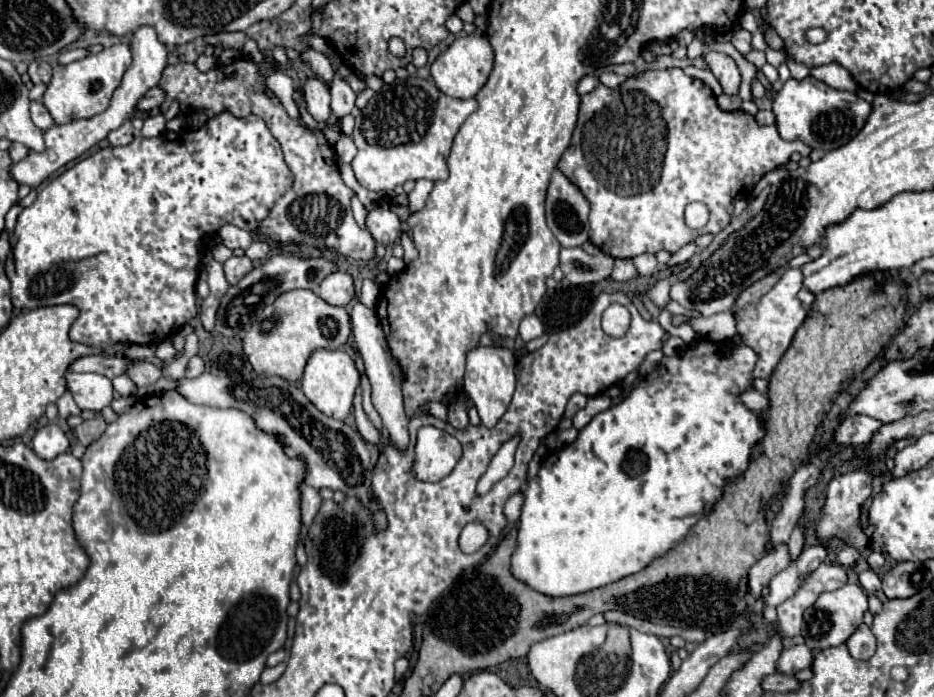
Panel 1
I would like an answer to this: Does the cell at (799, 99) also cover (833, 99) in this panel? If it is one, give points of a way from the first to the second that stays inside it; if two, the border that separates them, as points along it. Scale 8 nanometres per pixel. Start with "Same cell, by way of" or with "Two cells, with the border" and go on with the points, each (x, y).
Same cell, by way of (828, 106)

